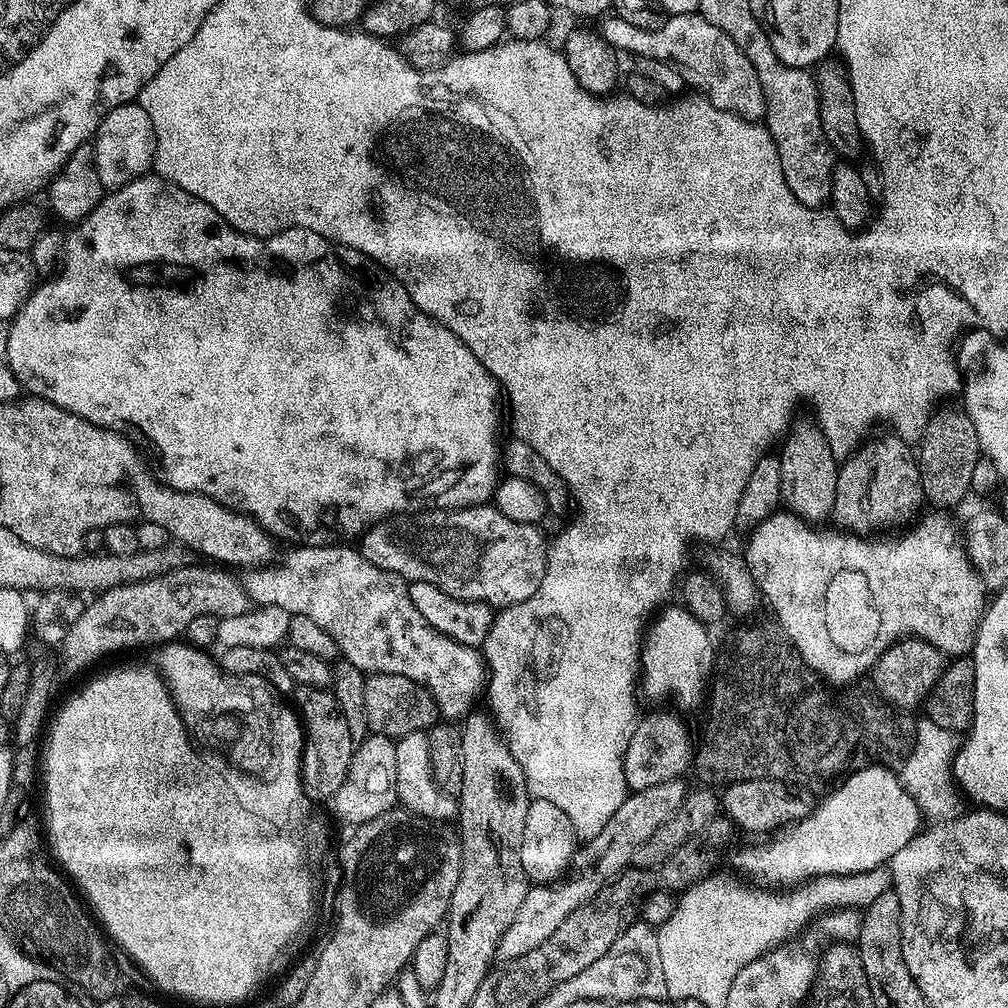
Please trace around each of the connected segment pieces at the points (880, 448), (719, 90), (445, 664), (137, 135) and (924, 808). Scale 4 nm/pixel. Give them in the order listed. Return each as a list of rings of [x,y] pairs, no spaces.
[[[887,435],[861,443],[860,447],[839,465],[830,517],[831,523],[836,523],[833,525],[837,529],[868,538],[873,534],[891,533],[888,532],[891,528],[903,529],[917,519],[916,511],[919,510],[920,504],[925,503],[917,453],[913,445],[901,436]]]
[[[691,12],[681,16],[669,15],[658,30],[649,32],[617,16],[607,17],[604,22],[600,28],[601,35],[618,52],[624,50],[649,62],[661,60],[664,64],[673,64],[680,71],[681,78],[693,84],[696,87],[693,89],[699,95],[707,96],[714,106],[725,108],[744,120],[763,121],[764,95],[750,58],[746,58],[731,38],[718,30],[718,26],[706,22],[704,16]]]
[[[292,546],[289,549],[280,564],[268,562],[245,571],[248,573],[242,576],[242,583],[253,605],[282,606],[289,616],[306,614],[306,618],[322,626],[322,630],[334,638],[343,659],[358,666],[362,673],[402,674],[402,678],[424,685],[436,704],[437,713],[445,721],[463,721],[477,707],[476,699],[479,696],[481,699],[488,678],[483,655],[477,649],[434,630],[434,626],[430,626],[426,618],[414,610],[414,602],[410,602],[408,593],[409,581],[390,570],[374,566],[372,560],[352,546]]]
[[[122,102],[116,108],[111,108],[102,118],[102,122],[96,125],[94,137],[94,162],[98,170],[98,178],[102,178],[102,186],[105,190],[115,190],[134,182],[139,176],[147,176],[153,171],[156,158],[156,135],[154,126],[150,122],[150,114],[142,110],[139,102]]]
[[[927,718],[921,719],[916,726],[916,741],[912,747],[910,758],[899,769],[898,775],[904,789],[914,798],[921,813],[928,818],[948,818],[957,811],[956,792],[954,783],[953,761],[958,751],[957,733],[938,726]]]

